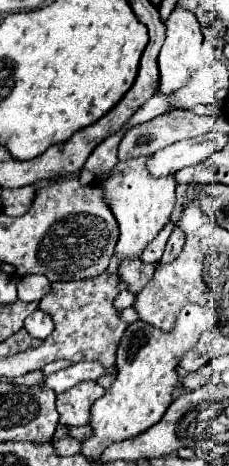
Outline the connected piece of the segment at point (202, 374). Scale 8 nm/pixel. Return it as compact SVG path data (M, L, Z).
M203 364L197 372L191 372L191 374L185 376L183 386L185 386L187 390L197 390L197 388L203 386L211 376L213 376L213 368L211 368L211 364Z

